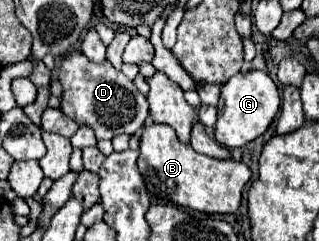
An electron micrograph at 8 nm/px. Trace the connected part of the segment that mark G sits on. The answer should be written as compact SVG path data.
M247 71L233 75L221 87L221 103L217 107L217 125L215 125L217 143L231 149L243 147L245 143L257 139L271 125L273 117L279 113L279 107L281 107L279 89L265 71Z

